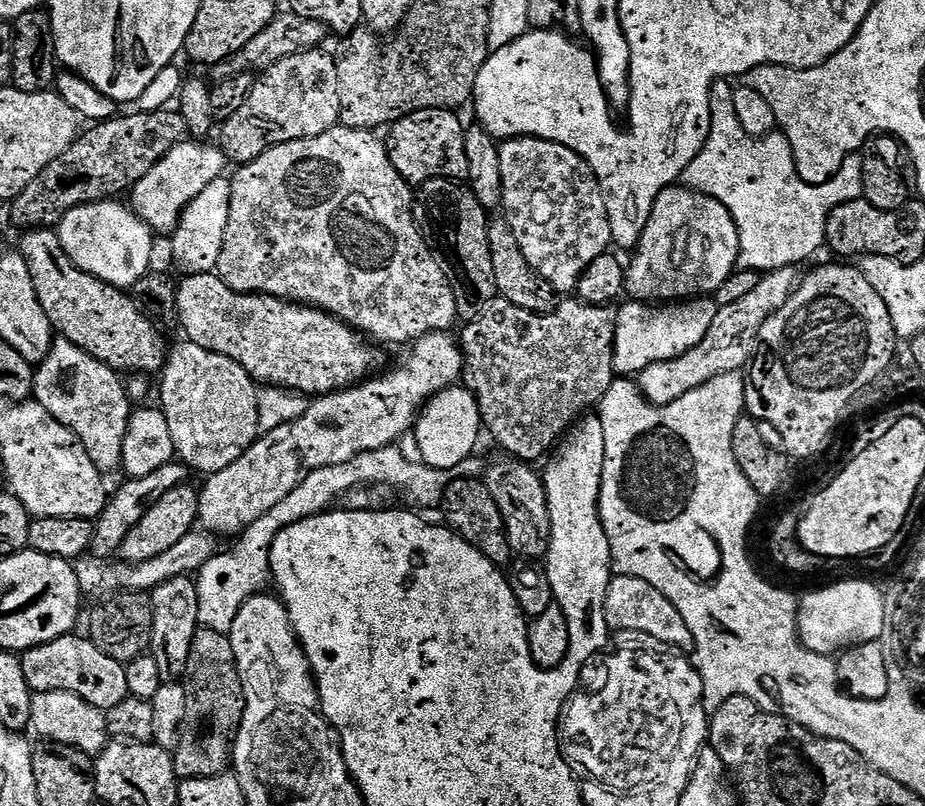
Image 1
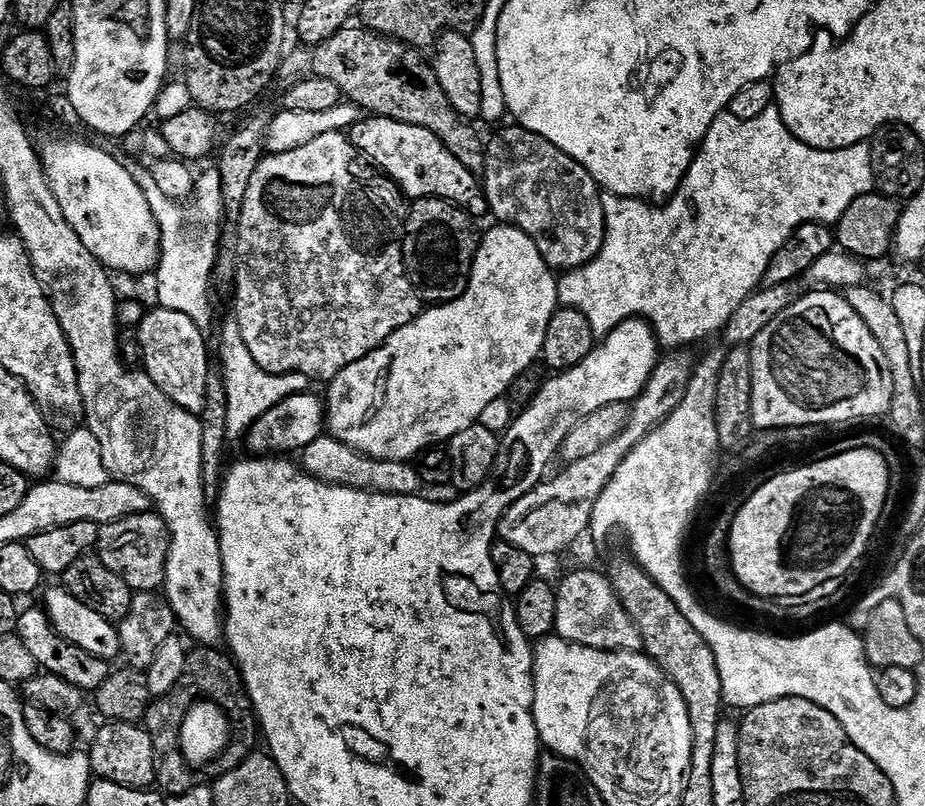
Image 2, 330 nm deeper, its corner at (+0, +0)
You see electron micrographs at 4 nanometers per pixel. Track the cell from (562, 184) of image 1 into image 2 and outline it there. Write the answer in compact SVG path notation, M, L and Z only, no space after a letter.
M511 126L512 128L504 128L497 134L493 140L487 141L486 147L486 166L484 167L484 175L482 177L482 187L484 189L484 197L488 200L489 213L494 217L497 216L501 225L509 228L517 228L527 234L534 242L534 246L538 246L538 250L542 254L544 261L552 267L553 270L571 270L581 268L589 264L593 258L602 250L602 242L604 241L604 215L602 214L602 202L600 201L602 189L597 184L596 179L591 176L578 162L574 162L574 158L570 158L562 150L558 150L558 146L554 146L550 142L546 142L546 138L542 138L538 134L534 134L530 130L519 126Z

